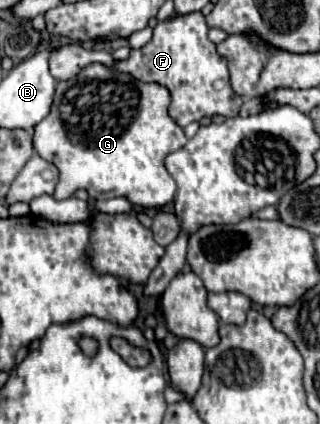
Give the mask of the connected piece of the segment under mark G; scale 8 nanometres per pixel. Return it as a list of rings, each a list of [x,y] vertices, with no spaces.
[[[99,62],[85,66],[75,78],[59,82],[51,112],[35,126],[33,146],[37,154],[59,168],[59,182],[53,198],[65,200],[75,190],[87,190],[91,198],[125,196],[131,204],[141,208],[161,208],[173,200],[177,184],[167,172],[163,160],[167,154],[179,150],[187,138],[183,128],[169,116],[167,108],[171,94],[165,86],[155,82],[135,80],[131,74],[119,74]]]

